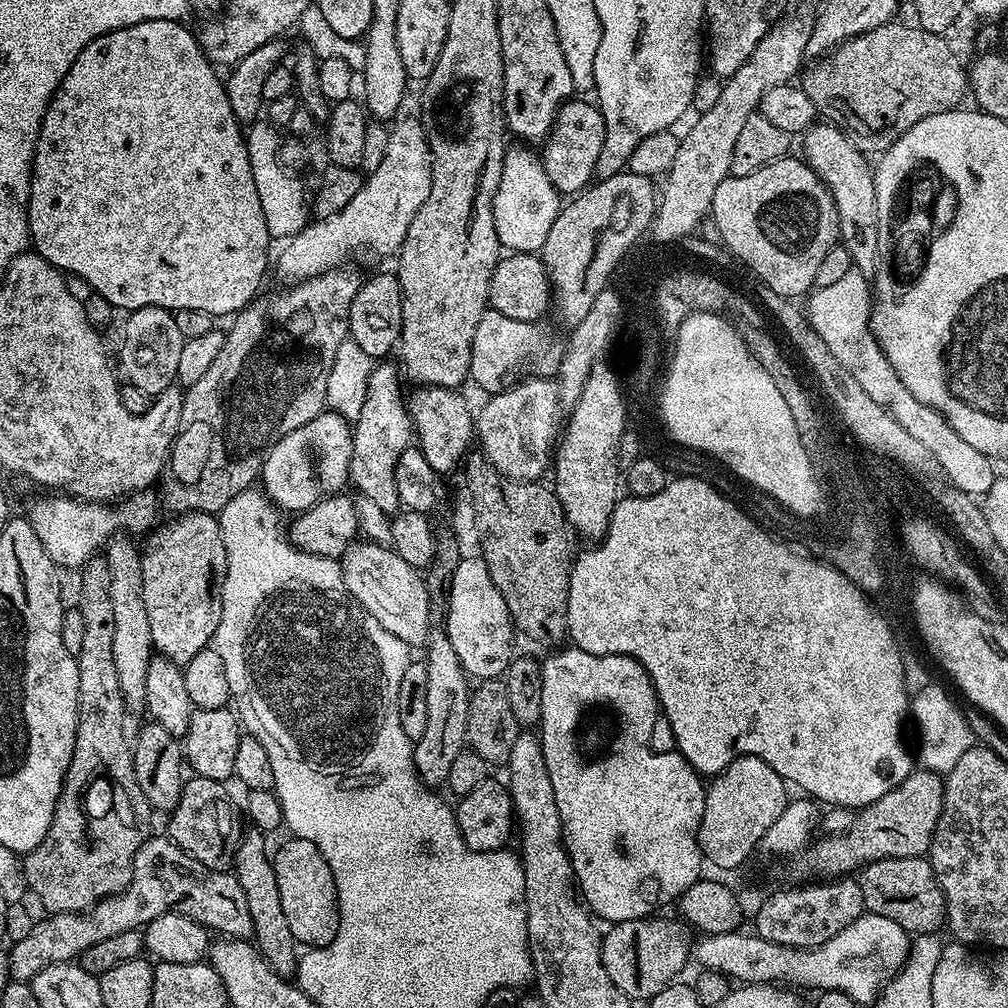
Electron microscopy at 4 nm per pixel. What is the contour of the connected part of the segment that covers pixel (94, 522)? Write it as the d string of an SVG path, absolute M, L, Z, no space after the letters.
M136 490L119 502L81 500L67 494L40 494L29 506L26 518L34 526L34 534L38 534L38 540L46 546L46 554L50 554L57 569L80 570L117 534L144 534L153 527L152 494L148 490Z

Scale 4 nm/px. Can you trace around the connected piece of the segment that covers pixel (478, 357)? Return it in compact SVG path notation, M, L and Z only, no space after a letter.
M490 306L485 308L482 318L478 318L478 330L474 330L474 342L470 350L468 375L471 383L476 383L484 394L495 394L513 378L555 377L563 360L566 344L563 339L559 340L548 332L540 332L540 326L536 322L527 324L506 318L506 314Z

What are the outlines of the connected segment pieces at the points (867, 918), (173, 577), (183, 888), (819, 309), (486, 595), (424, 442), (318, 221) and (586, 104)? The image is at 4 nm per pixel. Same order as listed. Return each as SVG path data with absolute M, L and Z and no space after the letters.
M870 911L854 918L846 930L838 930L830 942L822 942L822 946L817 948L782 946L778 942L766 942L766 938L751 931L744 931L701 935L700 941L694 944L695 963L697 960L701 969L721 972L740 984L783 982L788 986L798 984L811 990L842 990L850 994L858 1006L871 1006L880 997L884 987L908 961L910 947L909 933L904 932L898 922L890 922L890 918L882 918L882 914Z
M185 512L158 528L147 533L148 541L142 544L140 553L142 602L146 602L146 618L150 618L153 649L170 662L183 666L198 654L198 650L213 643L222 618L220 585L224 582L224 571L228 569L228 555L222 542L219 519L211 512Z
M149 835L144 845L138 850L134 858L134 870L130 882L124 887L119 896L107 896L105 900L96 901L93 908L87 912L58 912L45 915L45 920L37 919L33 923L30 934L19 937L13 948L7 949L10 958L10 974L16 982L30 982L46 966L66 964L75 961L94 942L103 942L106 938L114 938L114 934L134 932L143 929L154 918L167 912L181 912L186 918L203 924L213 933L221 934L226 938L248 938L252 936L252 919L250 918L250 905L246 903L246 890L238 882L238 878L231 871L219 872L202 866L186 850L182 850L167 835Z
M853 267L850 274L846 274L839 282L816 288L807 297L809 300L808 304L806 303L806 313L809 324L826 342L827 349L842 362L842 366L846 366L846 369L854 374L855 381L870 394L870 398L885 405L899 426L902 426L911 437L918 438L918 441L930 450L935 467L948 475L947 483L951 487L965 491L975 498L983 497L998 479L998 472L992 469L994 467L992 457L982 454L982 450L974 450L974 446L970 446L970 442L965 442L962 434L958 434L958 430L954 430L954 426L946 422L944 415L918 402L918 398L914 398L914 394L906 390L902 378L898 378L894 366L890 366L886 354L876 341L876 335L872 333L870 299L873 294L869 277Z
M465 555L452 571L447 588L448 621L442 624L442 628L450 638L450 646L454 646L454 654L458 654L458 662L469 677L477 681L503 677L514 659L514 625L502 594L498 594L498 586L494 586L494 578L490 578L490 570L483 556Z
M420 386L415 391L407 405L421 454L435 472L447 474L455 468L457 471L469 455L473 447L471 444L474 444L474 412L468 409L467 402L459 396L461 393L457 389Z
M416 118L399 120L391 125L386 154L383 155L382 162L376 170L367 173L362 190L354 194L350 206L342 206L338 214L313 219L281 247L284 249L281 250L277 260L275 257L274 272L276 268L277 274L284 279L284 282L309 280L311 276L339 269L347 261L344 259L354 255L355 252L392 257L399 253L400 247L404 245L406 230L410 230L410 222L414 222L414 214L418 214L418 210L422 210L422 202L430 198L432 185L432 152L428 148L428 136L424 133L423 124Z
M570 98L560 107L554 126L542 145L544 169L556 191L571 198L584 191L596 176L596 163L606 138L604 116L588 98Z

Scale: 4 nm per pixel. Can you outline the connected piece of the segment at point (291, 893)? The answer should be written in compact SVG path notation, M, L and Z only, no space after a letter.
M288 838L277 852L275 849L272 865L278 878L282 911L286 913L286 923L289 924L290 934L294 934L297 945L310 949L334 942L340 925L340 907L334 886L334 874L322 850L318 850L314 842Z

